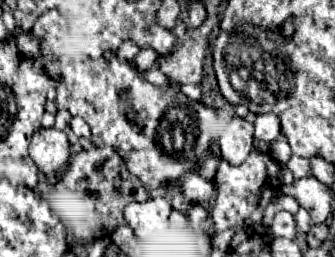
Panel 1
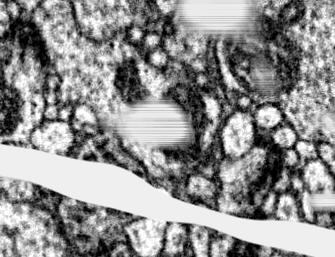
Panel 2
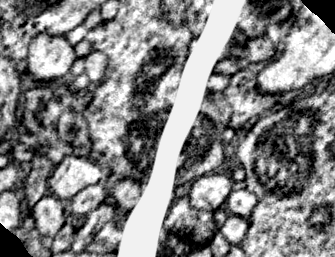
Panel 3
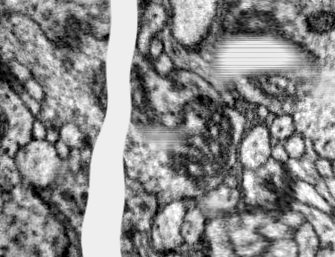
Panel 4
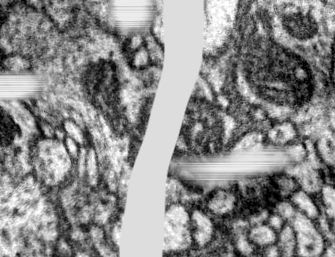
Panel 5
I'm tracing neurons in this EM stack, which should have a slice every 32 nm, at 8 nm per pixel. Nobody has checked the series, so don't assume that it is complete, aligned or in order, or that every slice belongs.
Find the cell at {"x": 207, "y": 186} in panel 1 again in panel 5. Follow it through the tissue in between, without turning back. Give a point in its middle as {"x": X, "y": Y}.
{"x": 223, "y": 206}

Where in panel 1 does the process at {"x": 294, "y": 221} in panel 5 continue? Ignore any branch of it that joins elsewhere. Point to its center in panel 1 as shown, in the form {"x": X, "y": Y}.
{"x": 284, "y": 225}

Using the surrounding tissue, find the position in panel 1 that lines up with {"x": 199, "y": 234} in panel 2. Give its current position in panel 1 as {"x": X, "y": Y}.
{"x": 201, "y": 225}

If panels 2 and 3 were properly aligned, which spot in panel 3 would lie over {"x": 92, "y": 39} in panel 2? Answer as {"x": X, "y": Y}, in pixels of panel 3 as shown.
{"x": 162, "y": 18}

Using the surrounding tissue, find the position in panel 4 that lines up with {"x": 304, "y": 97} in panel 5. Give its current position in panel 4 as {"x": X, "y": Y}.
{"x": 303, "y": 92}

